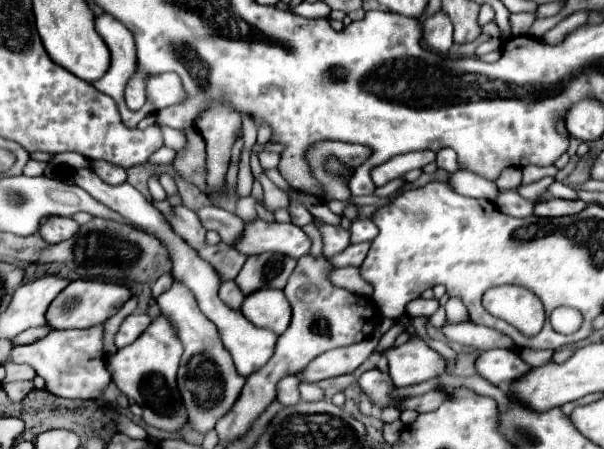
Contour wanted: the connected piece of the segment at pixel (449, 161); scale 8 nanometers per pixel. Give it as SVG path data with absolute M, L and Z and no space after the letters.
M451 148L439 150L439 152L437 152L437 158L435 158L435 164L437 164L437 168L447 170L447 172L457 172L457 170L461 168L461 164L457 162L455 150L451 150Z

